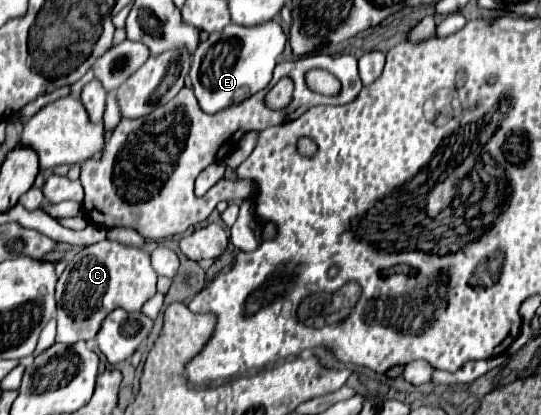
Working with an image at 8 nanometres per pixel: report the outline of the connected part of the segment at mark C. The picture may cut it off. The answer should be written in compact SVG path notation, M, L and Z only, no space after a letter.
M112 240L86 246L78 254L66 258L66 268L56 282L56 342L76 344L78 340L92 340L102 320L114 308L138 312L154 294L156 272L150 266L150 254L146 250Z

